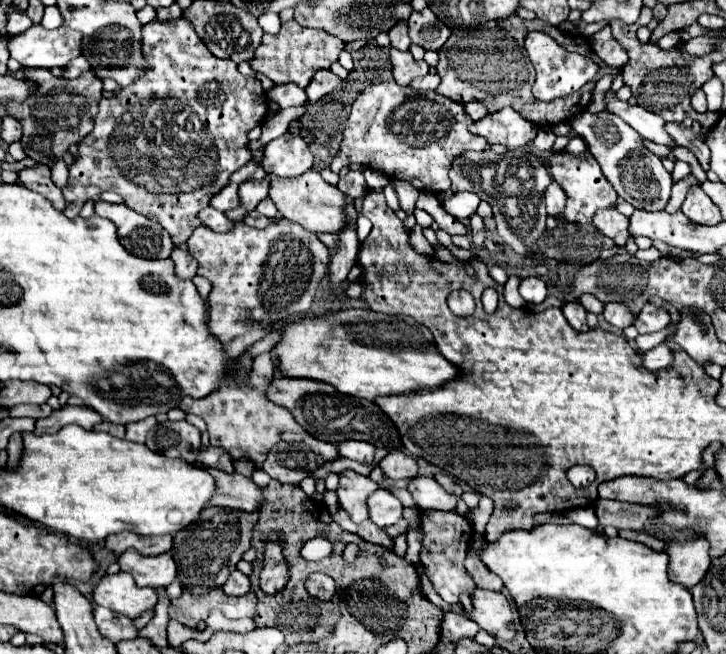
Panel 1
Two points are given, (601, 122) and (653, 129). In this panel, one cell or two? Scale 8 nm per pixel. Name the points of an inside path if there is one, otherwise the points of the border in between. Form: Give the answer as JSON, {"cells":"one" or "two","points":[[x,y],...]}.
{"cells":"two","points":[[604,110],[622,118],[629,126],[637,130],[644,139]]}

